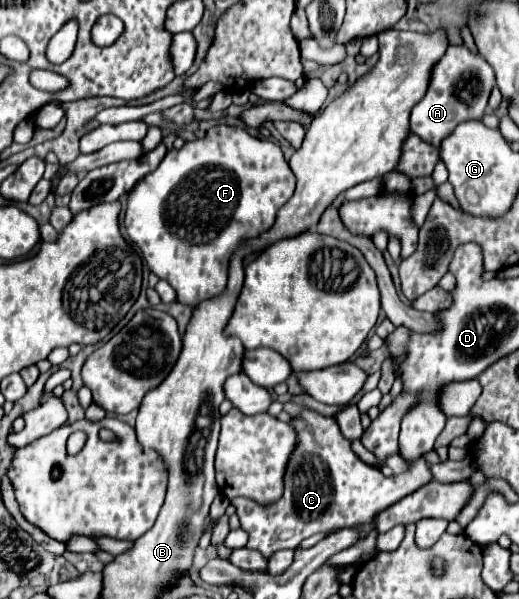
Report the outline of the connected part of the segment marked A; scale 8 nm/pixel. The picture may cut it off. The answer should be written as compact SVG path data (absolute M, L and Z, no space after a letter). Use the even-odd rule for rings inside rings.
M450 45L444 57L432 67L428 93L412 109L410 131L416 133L420 139L438 147L440 141L448 137L458 123L468 121L468 119L482 119L494 85L496 85L494 69L488 65L488 61L484 61L484 57L480 57L478 53L472 53L466 45ZM460 81L466 81L466 85L458 87ZM472 83L476 87L470 91L470 101L462 101L462 95L468 93Z

